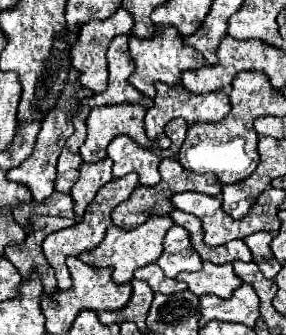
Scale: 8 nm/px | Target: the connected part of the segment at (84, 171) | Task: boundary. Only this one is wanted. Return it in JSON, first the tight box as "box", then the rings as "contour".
{"box":[70,158,112,216],"contour":[[[104,158],[102,162],[96,162],[96,164],[80,166],[80,178],[70,190],[76,216],[84,216],[84,210],[92,202],[96,192],[110,180],[112,180],[112,160],[110,158]]]}

